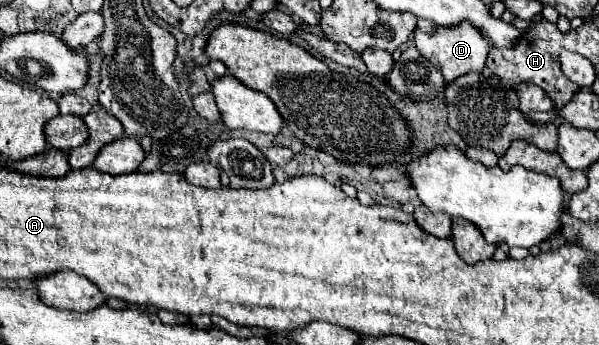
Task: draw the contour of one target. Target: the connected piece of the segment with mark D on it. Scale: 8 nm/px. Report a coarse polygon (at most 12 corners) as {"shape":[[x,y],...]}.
{"shape":[[470,24],[416,28],[418,52],[452,82],[486,64],[488,40]]}

